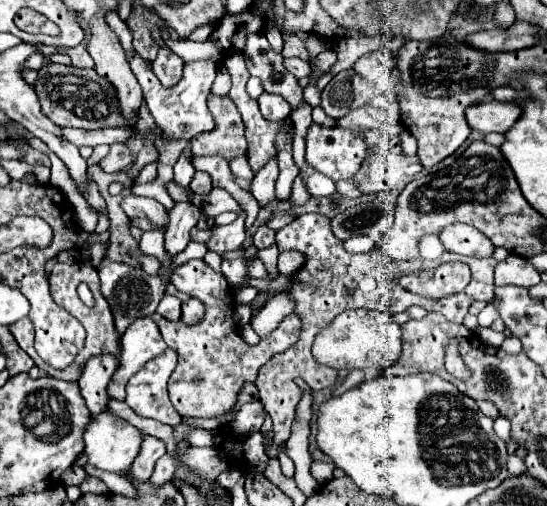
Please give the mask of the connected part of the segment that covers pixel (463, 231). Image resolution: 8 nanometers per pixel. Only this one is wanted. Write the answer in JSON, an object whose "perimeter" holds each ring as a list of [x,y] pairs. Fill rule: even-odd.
{"perimeter":[[[450,224],[440,232],[440,242],[448,252],[456,252],[462,256],[490,258],[494,252],[494,244],[480,234],[474,226],[466,224]]]}

